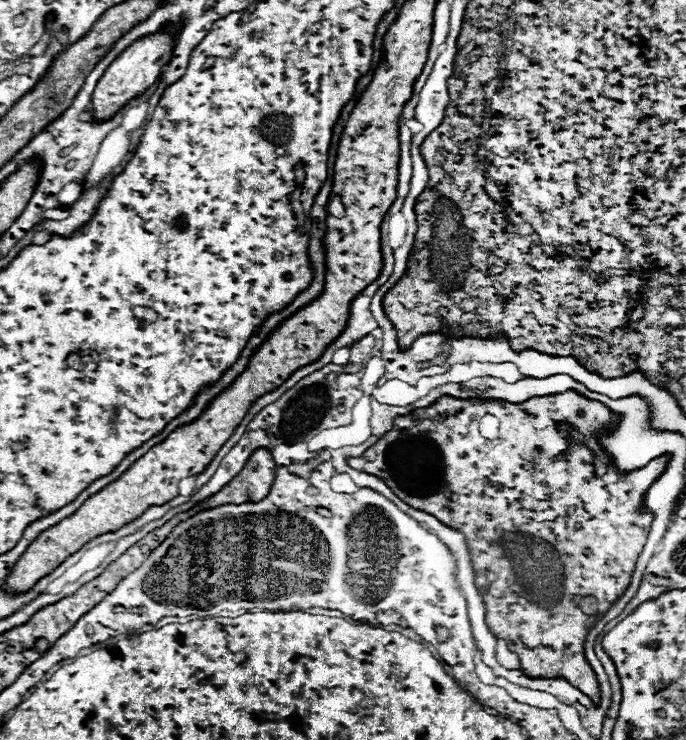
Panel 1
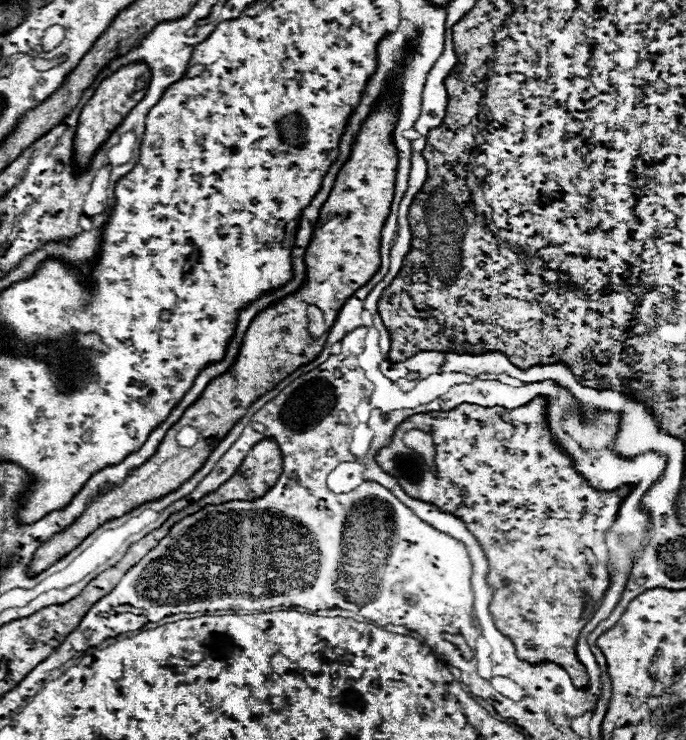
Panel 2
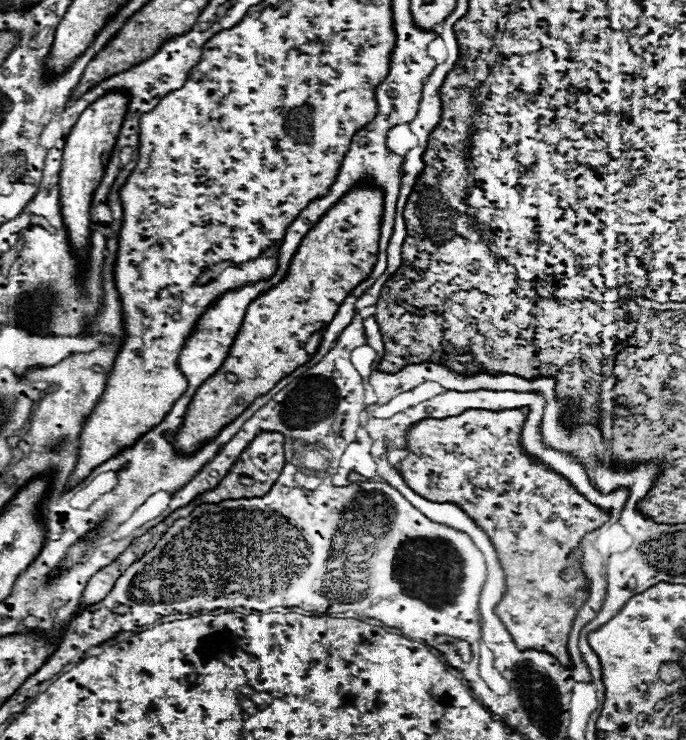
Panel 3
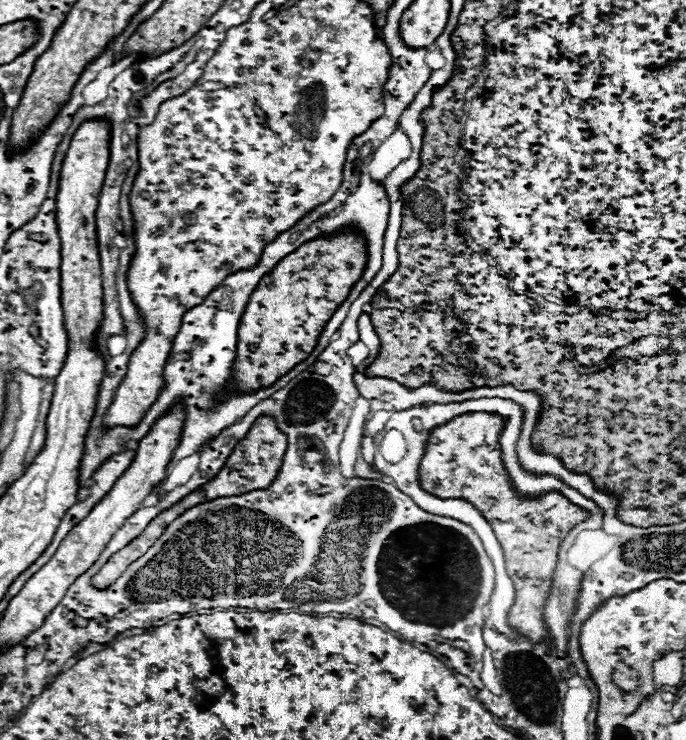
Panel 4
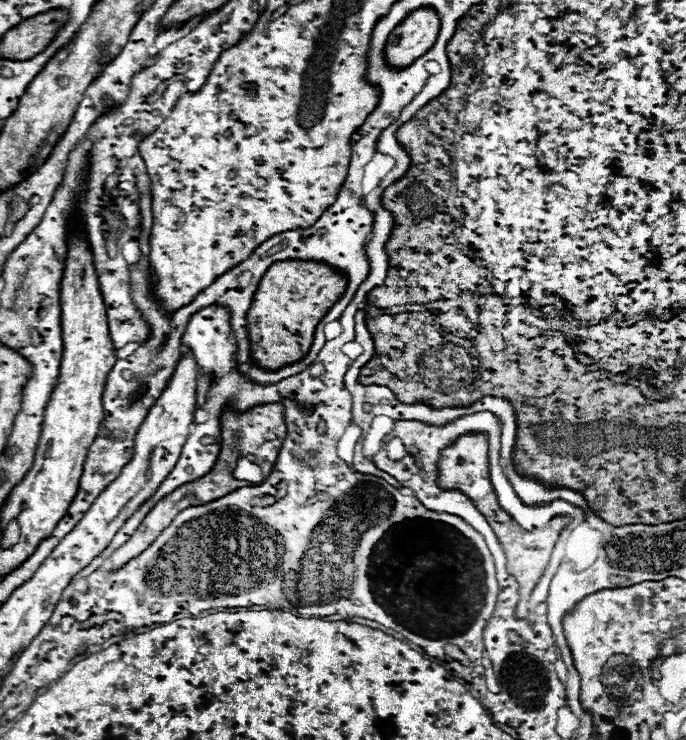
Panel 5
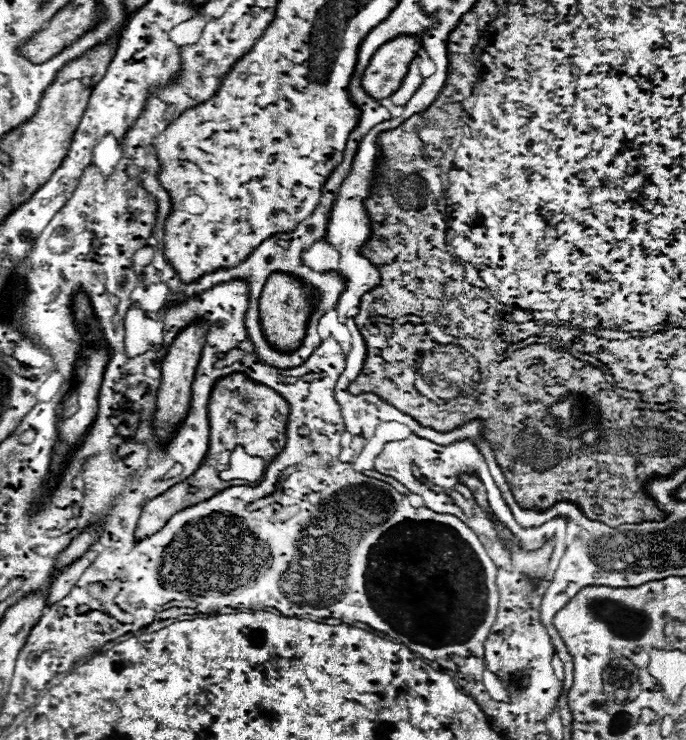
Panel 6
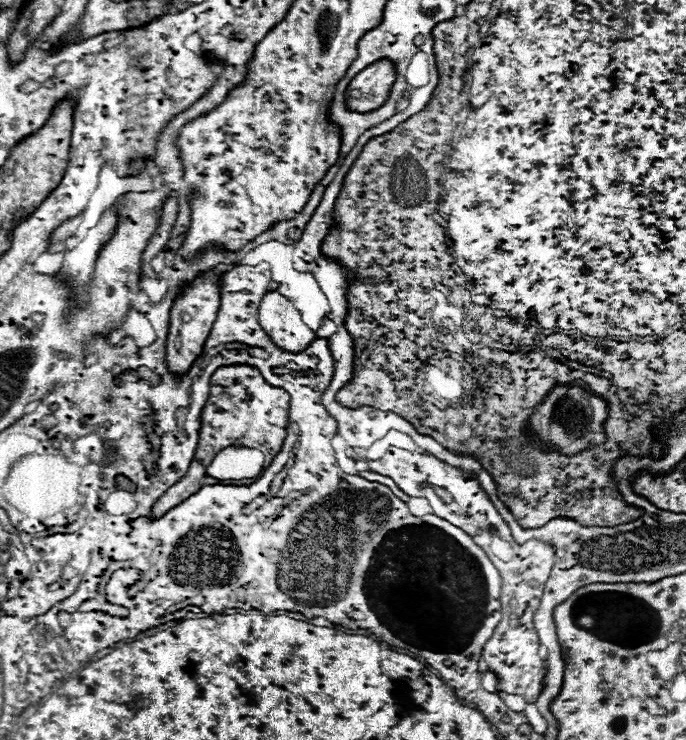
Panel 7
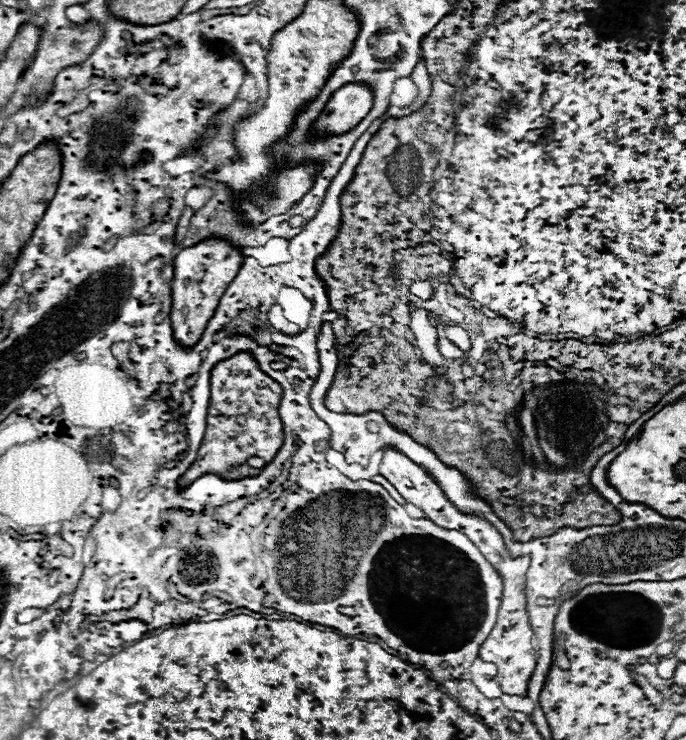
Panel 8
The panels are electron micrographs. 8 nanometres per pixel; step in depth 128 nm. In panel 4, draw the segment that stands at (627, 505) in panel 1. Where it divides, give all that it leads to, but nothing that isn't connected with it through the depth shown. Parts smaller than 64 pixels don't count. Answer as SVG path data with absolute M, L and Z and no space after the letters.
M486 412L464 414L444 426L438 426L430 434L426 454L420 462L420 484L434 496L468 500L492 524L504 550L508 574L516 588L516 600L508 612L508 624L536 644L544 636L542 606L550 590L560 542L570 528L588 520L590 514L564 500L558 492L550 492L542 500L518 498L508 484L506 472L502 470L498 446L502 426L504 422L500 416Z

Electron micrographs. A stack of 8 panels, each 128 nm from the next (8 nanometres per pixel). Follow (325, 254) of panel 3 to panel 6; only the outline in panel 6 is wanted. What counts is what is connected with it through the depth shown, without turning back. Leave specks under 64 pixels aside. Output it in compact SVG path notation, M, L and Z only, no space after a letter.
M274 272L268 278L268 282L264 284L262 296L260 296L260 320L262 320L262 328L264 328L270 344L274 344L280 350L298 348L304 338L304 330L306 330L310 312L312 312L312 302L308 298L308 294L304 294L298 280L294 280L292 276L286 276L286 274L278 274L278 272Z

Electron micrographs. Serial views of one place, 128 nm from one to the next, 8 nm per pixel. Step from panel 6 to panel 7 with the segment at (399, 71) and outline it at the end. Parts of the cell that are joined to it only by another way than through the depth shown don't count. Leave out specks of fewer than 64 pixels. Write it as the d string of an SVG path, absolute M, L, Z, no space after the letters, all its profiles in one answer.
M380 60L364 68L364 72L356 74L346 88L346 108L360 114L380 108L380 104L388 98L394 80L394 64L388 60Z

